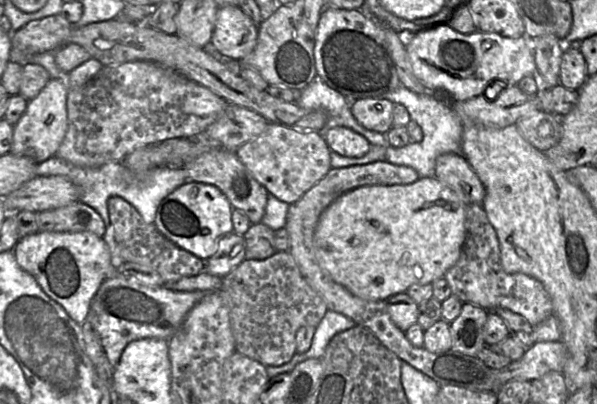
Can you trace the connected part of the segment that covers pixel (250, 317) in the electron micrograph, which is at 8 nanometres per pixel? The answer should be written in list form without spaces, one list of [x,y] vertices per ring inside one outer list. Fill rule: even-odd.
[[[277,251],[272,256],[258,260],[258,259],[244,259],[237,267],[235,267],[228,275],[222,278],[221,289],[229,297],[230,305],[230,321],[232,326],[233,335],[236,342],[236,351],[243,355],[254,359],[265,366],[280,366],[289,362],[293,356],[297,353],[296,351],[296,333],[302,326],[312,326],[316,328],[324,317],[328,310],[327,304],[324,299],[307,283],[303,277],[294,257],[289,251]]]

